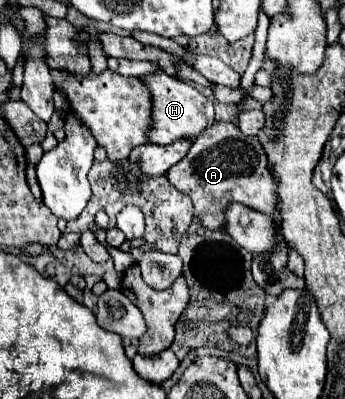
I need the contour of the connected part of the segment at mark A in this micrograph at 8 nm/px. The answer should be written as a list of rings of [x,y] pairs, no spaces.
[[[213,122],[201,138],[195,138],[187,156],[169,168],[169,182],[189,194],[195,214],[207,230],[225,230],[225,210],[229,204],[239,202],[263,214],[275,214],[279,206],[277,178],[267,168],[267,156],[257,138],[241,134],[235,122]]]

